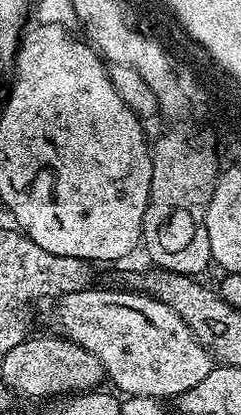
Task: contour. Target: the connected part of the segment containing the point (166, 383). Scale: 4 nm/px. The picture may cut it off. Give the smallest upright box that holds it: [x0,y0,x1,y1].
[52,287,215,399]

